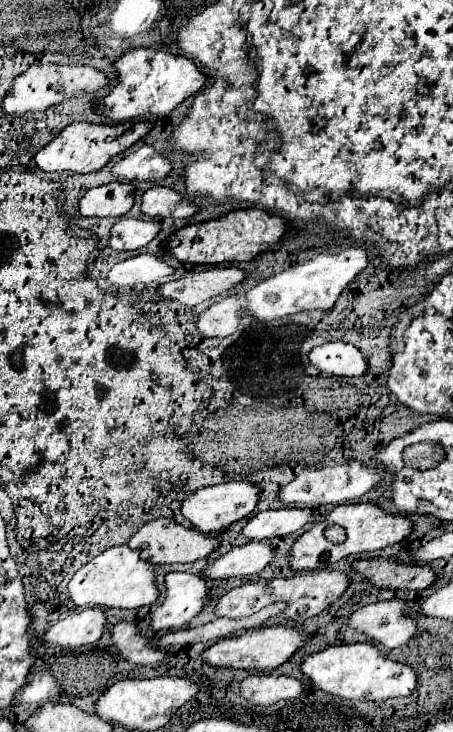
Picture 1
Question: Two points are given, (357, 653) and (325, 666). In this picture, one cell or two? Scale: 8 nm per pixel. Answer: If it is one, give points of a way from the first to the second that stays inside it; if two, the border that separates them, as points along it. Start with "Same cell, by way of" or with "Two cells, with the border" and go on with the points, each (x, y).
Same cell, by way of (338, 652)

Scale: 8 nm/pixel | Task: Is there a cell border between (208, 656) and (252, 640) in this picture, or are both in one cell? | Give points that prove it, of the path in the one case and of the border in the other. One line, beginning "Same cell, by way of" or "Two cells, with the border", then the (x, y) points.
Same cell, by way of (211, 654)

